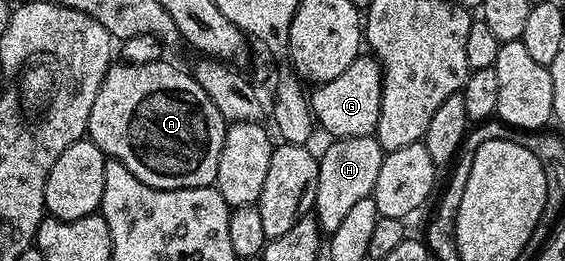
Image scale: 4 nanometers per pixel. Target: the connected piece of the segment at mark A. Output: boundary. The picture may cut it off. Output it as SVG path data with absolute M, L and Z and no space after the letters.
M168 60L147 64L122 61L109 67L95 96L95 104L91 104L87 138L105 153L106 159L123 164L123 168L129 169L131 176L139 176L143 184L160 190L178 190L216 183L226 125L211 96L199 88L188 69L180 70Z

